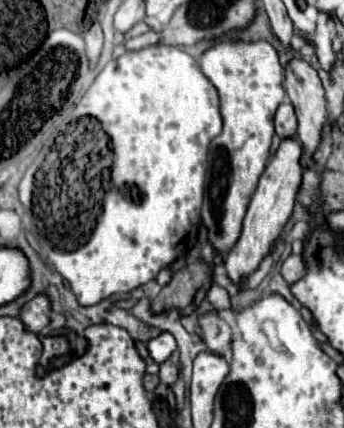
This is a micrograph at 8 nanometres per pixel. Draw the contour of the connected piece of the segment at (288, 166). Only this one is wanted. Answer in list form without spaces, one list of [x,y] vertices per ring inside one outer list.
[[[282,139],[276,155],[268,161],[268,165],[258,181],[258,187],[248,203],[242,235],[240,235],[238,243],[232,247],[232,251],[226,255],[226,261],[224,261],[228,277],[236,285],[242,281],[242,277],[248,277],[260,265],[264,255],[268,255],[272,251],[274,241],[278,239],[282,227],[286,225],[286,221],[292,215],[292,207],[294,207],[296,195],[298,195],[298,185],[302,181],[300,155],[302,155],[302,147],[296,139]]]

